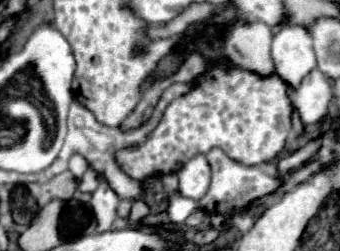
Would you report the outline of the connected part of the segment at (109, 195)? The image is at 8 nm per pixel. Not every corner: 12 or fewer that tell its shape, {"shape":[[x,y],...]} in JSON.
{"shape":[[105,179],[91,197],[91,207],[99,229],[109,231],[119,195]]}

